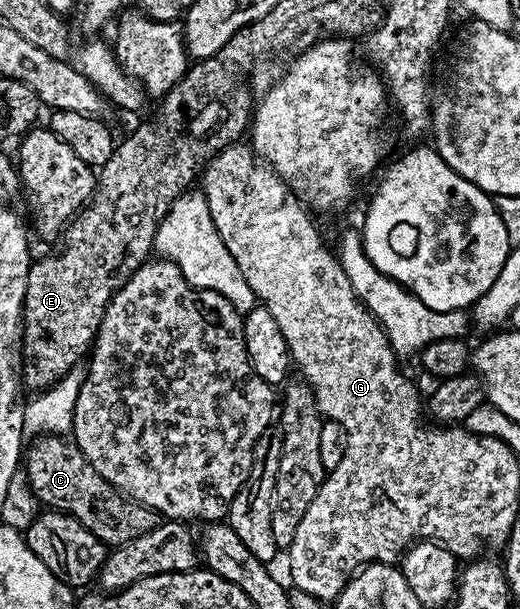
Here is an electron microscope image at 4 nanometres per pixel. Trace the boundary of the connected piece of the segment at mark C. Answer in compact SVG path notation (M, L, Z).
M42 435L28 444L23 455L23 475L38 504L46 508L74 515L82 525L91 529L110 548L119 547L143 533L151 533L159 522L157 512L144 507L129 496L121 494L83 457L72 438L60 435Z

